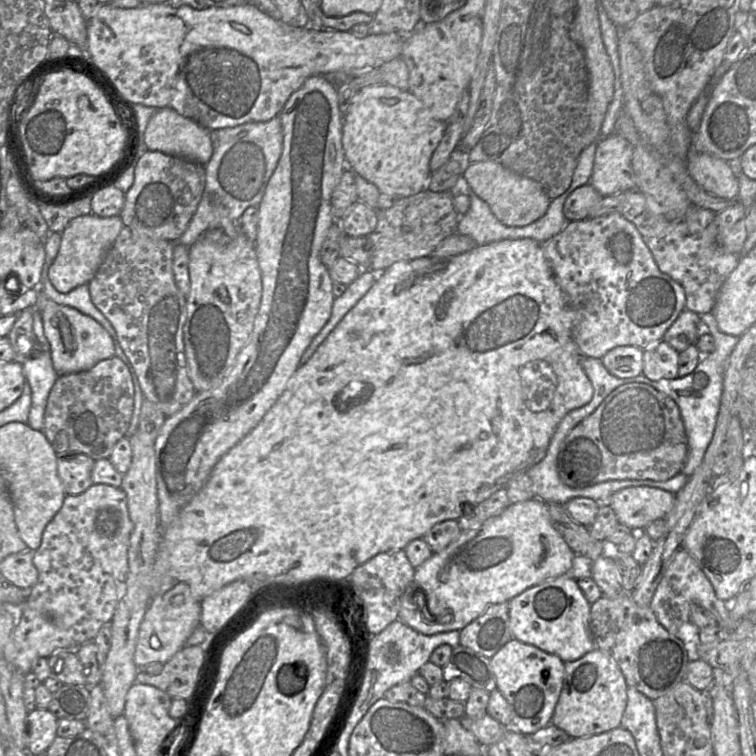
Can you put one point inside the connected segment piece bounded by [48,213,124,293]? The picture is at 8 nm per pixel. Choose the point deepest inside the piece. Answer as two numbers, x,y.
85,241

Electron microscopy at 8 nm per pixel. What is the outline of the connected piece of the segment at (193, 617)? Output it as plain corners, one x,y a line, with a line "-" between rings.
184,582
177,583
163,594
153,597
139,628
134,662
138,668
151,663
165,664
185,646
193,631
200,625
201,605

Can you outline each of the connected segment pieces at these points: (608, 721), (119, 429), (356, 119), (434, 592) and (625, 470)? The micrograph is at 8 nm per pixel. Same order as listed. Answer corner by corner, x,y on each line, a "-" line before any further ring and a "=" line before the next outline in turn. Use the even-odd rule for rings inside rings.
599,648
581,658
564,663
564,680
551,723
571,738
589,737
621,725
627,705
626,680
615,660
=
116,355
89,370
61,375
49,393
43,433
57,454
84,453
94,461
108,458
117,441
126,435
134,394
130,371
=
379,84
361,88
343,115
342,147
346,166
355,174
373,183
380,193
402,198
426,188
430,178
430,159
445,131
445,122
434,118
430,110
410,91
=
532,498
510,504
480,527
462,531
445,549
433,553
428,560
415,568
413,586
400,598
398,620
425,635
461,631
488,607
509,602
532,586
569,574
574,556
575,553
564,538
552,526
546,502
-
416,590
422,591
426,598
426,605
422,609
416,604
=
644,383
621,385
563,440
557,457
561,481
571,488
585,488
609,480
667,481
682,473
688,457
688,438
676,402

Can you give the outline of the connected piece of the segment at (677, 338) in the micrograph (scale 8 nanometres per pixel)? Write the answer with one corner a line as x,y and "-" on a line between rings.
685,308
668,328
662,340
679,353
683,352
696,343
700,321
701,317
698,313

